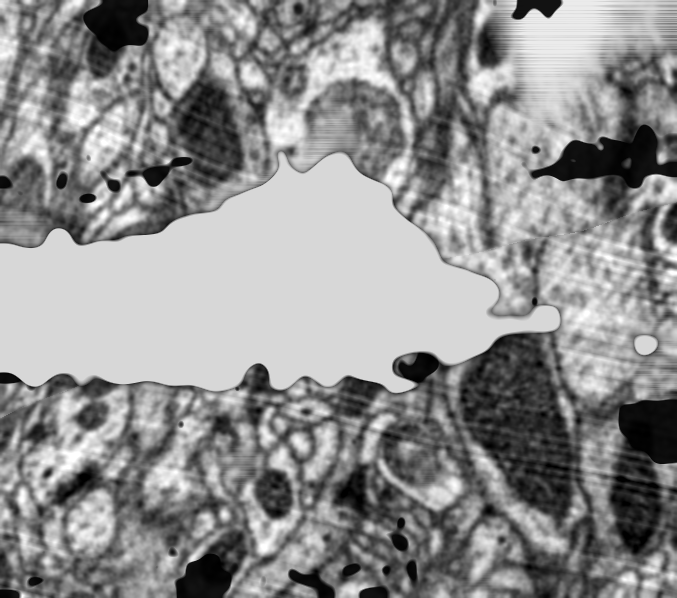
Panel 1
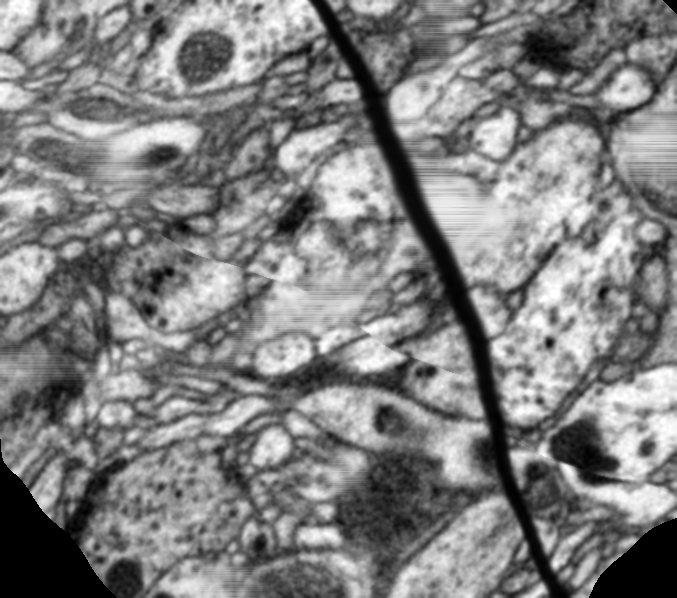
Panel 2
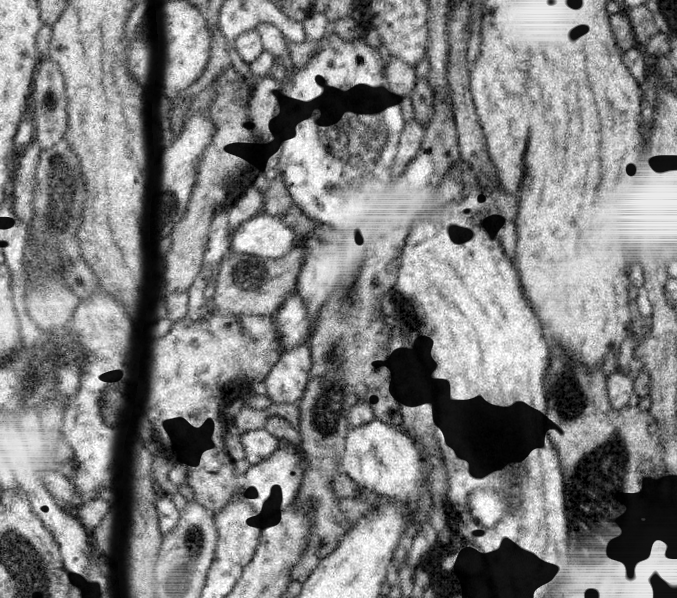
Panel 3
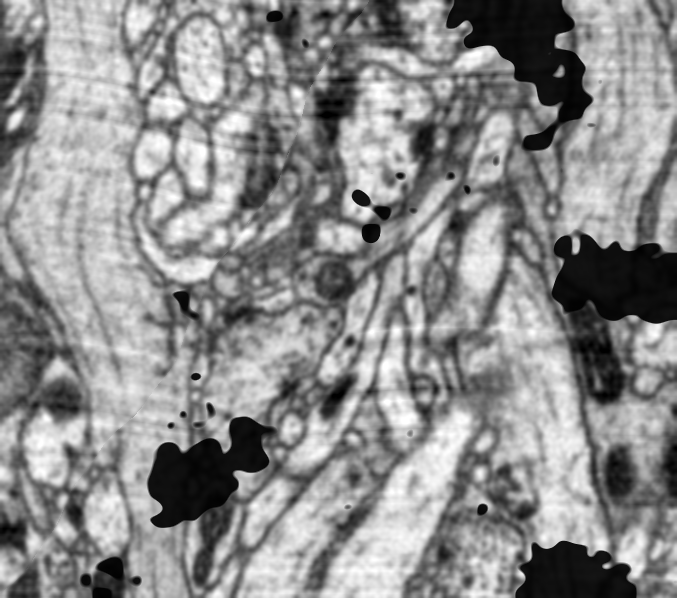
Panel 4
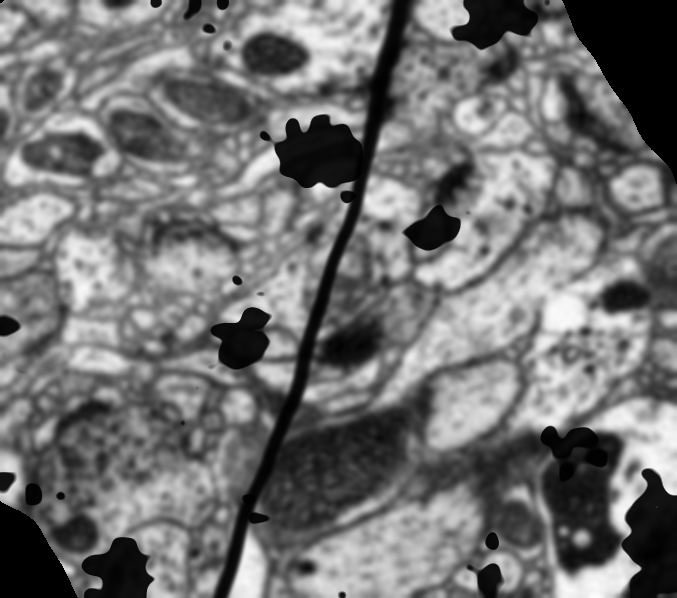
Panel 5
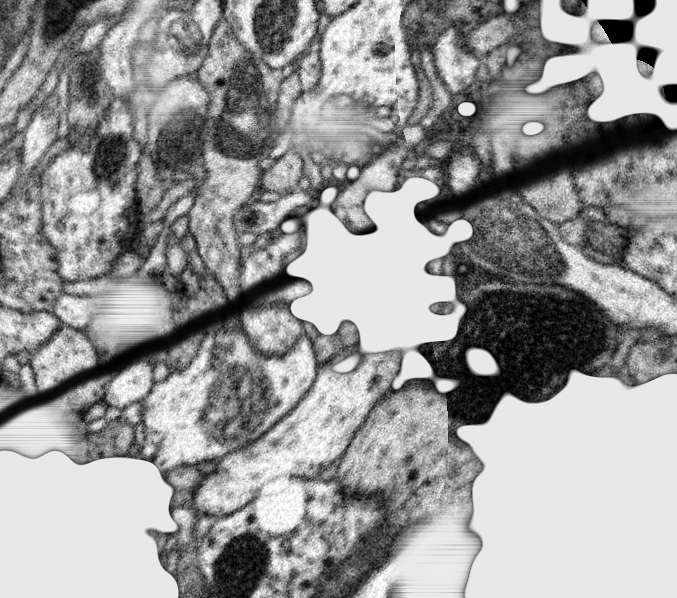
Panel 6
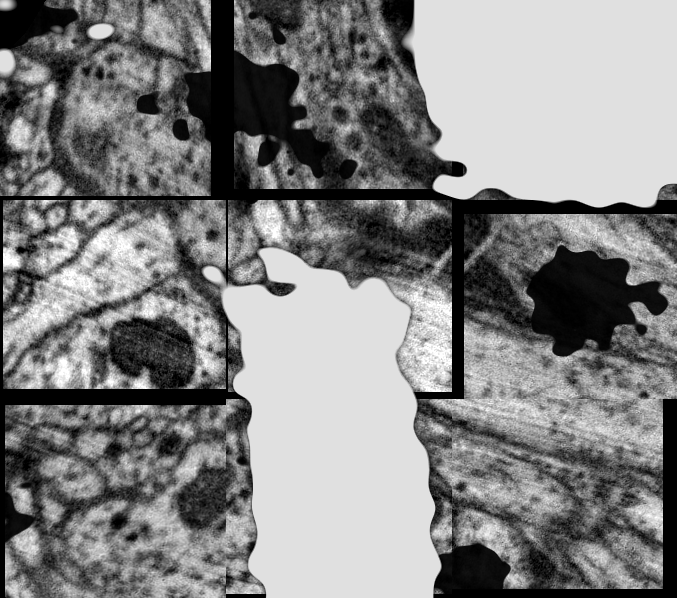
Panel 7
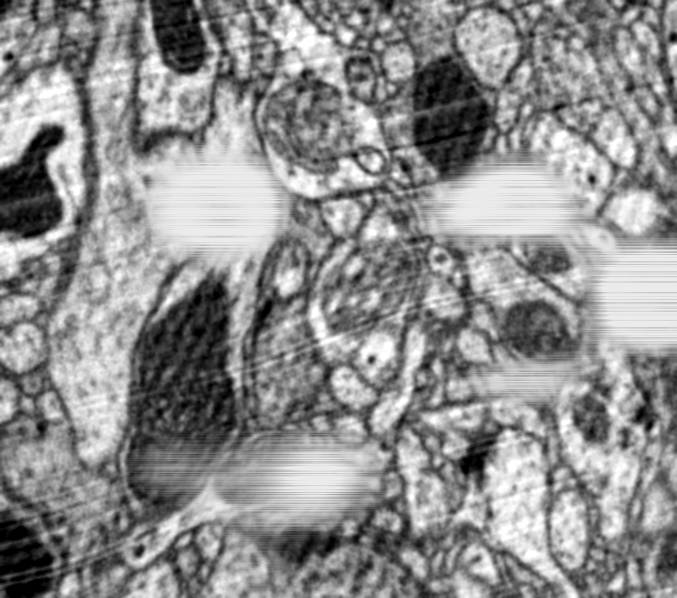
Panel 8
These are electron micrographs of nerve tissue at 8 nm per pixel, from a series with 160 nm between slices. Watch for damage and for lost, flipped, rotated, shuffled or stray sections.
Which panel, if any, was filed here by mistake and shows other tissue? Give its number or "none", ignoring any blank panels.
7

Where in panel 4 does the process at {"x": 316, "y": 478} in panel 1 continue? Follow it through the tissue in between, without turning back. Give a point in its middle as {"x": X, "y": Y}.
{"x": 271, "y": 502}

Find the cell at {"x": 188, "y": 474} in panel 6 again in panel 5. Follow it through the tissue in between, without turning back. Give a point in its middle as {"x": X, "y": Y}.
{"x": 574, "y": 191}

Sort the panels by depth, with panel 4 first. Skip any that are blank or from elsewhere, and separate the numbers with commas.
4, 3, 1, 8, 6, 5, 2

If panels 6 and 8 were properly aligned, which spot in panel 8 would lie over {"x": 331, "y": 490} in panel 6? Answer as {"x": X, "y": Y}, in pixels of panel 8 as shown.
{"x": 179, "y": 149}

